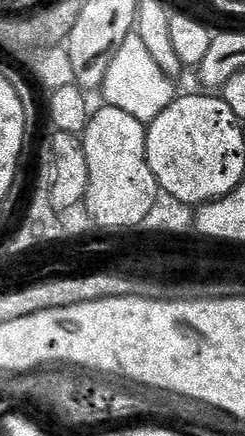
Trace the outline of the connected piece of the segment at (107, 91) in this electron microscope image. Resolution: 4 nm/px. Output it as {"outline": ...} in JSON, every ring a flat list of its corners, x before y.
{"outline":[[131,38,113,58,105,74,105,82,101,89,102,103,106,107,124,112,135,120,150,122,176,99,177,91,175,92,171,84,174,84,172,77,165,75,161,66,157,66,157,62,149,58,149,50,145,50,138,38]]}

